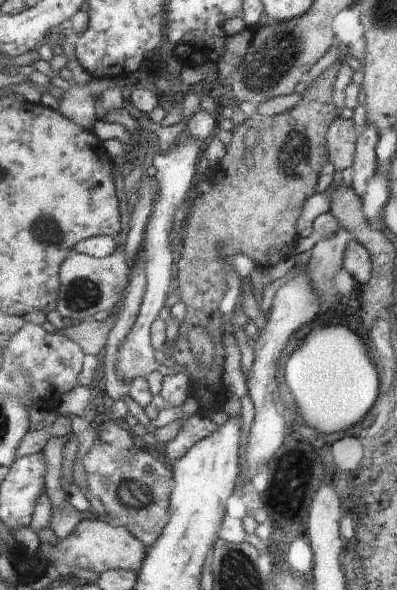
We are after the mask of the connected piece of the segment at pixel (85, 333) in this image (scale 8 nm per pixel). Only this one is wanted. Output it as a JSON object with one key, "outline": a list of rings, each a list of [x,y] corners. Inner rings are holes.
{"outline":[[[119,307],[114,308],[104,321],[82,320],[82,322],[63,328],[59,332],[73,340],[85,354],[98,356],[102,352],[102,348],[106,346],[109,332],[117,321],[118,310],[120,310]]]}

